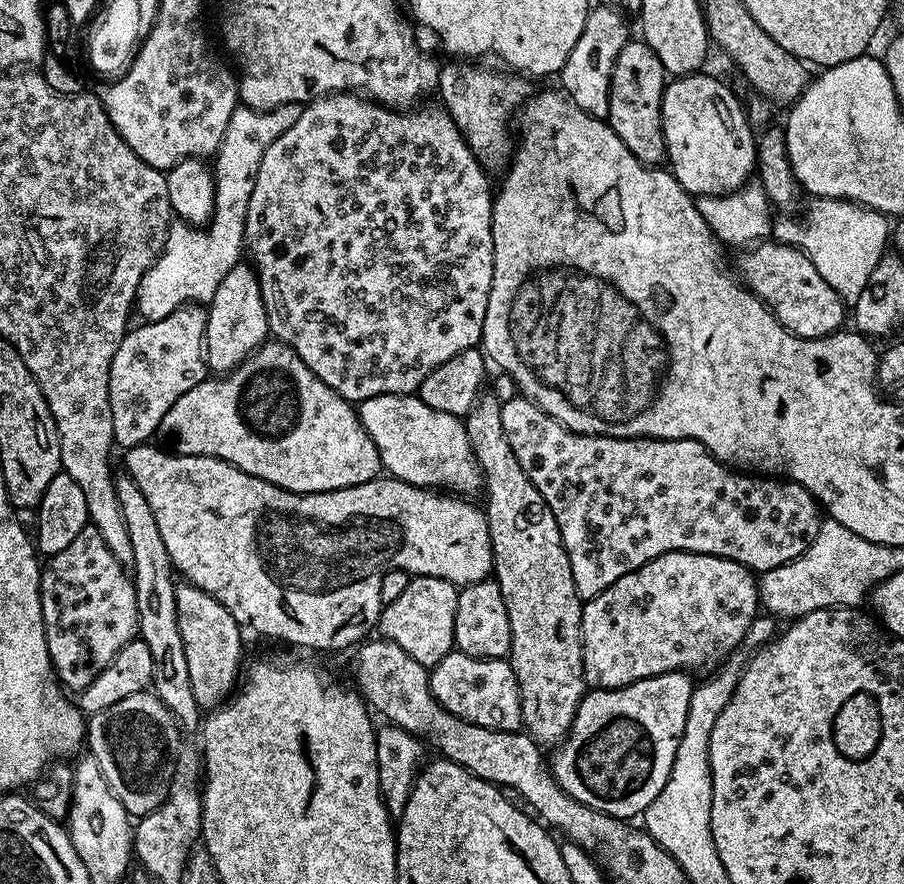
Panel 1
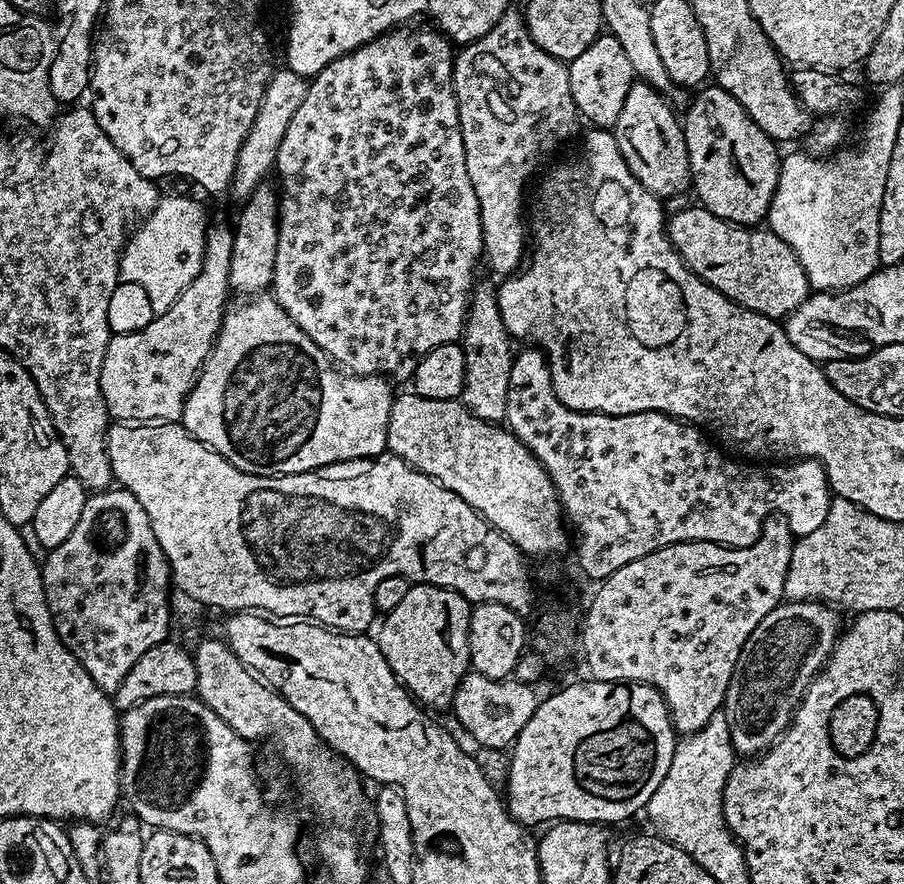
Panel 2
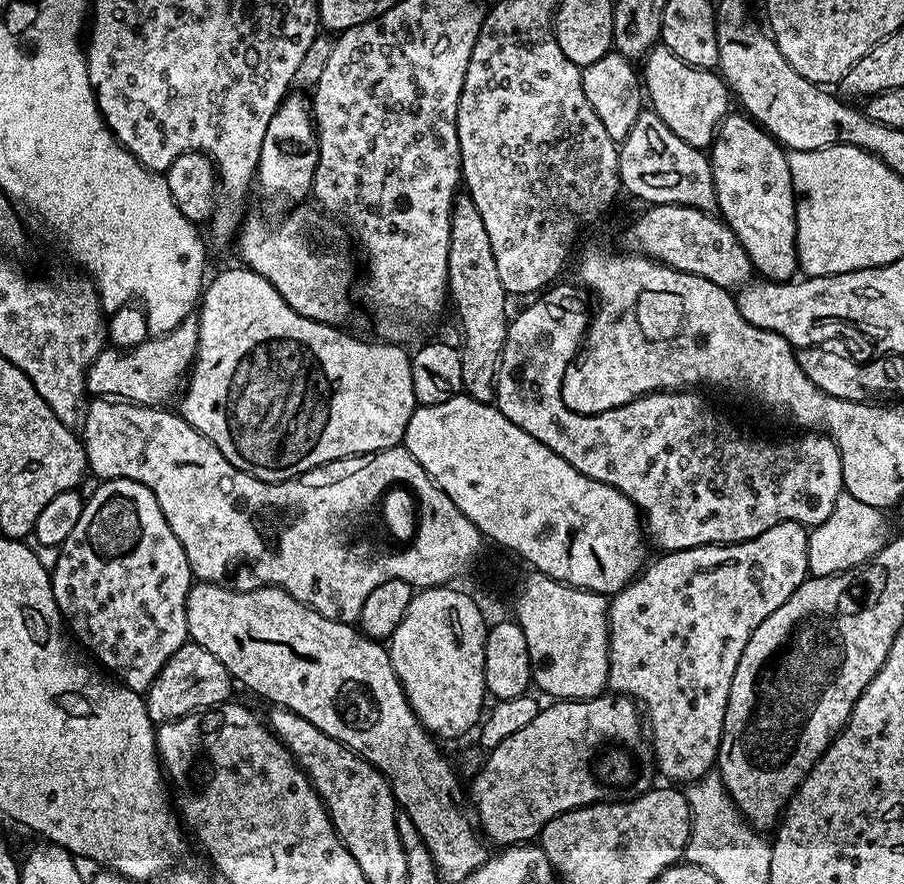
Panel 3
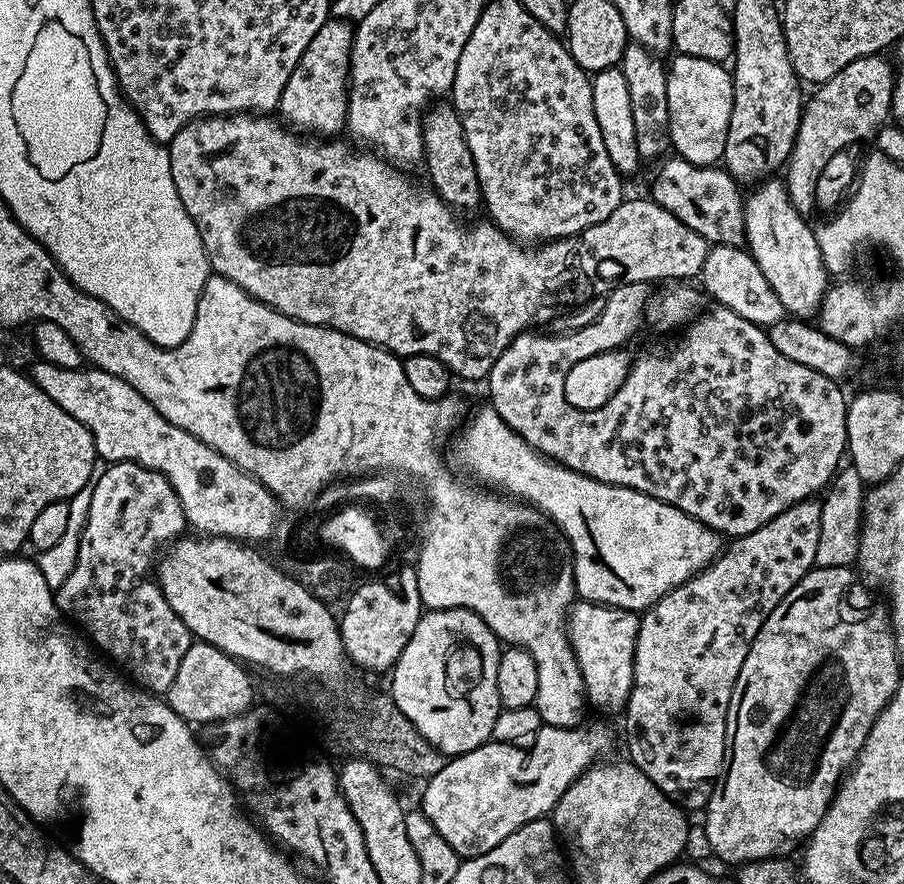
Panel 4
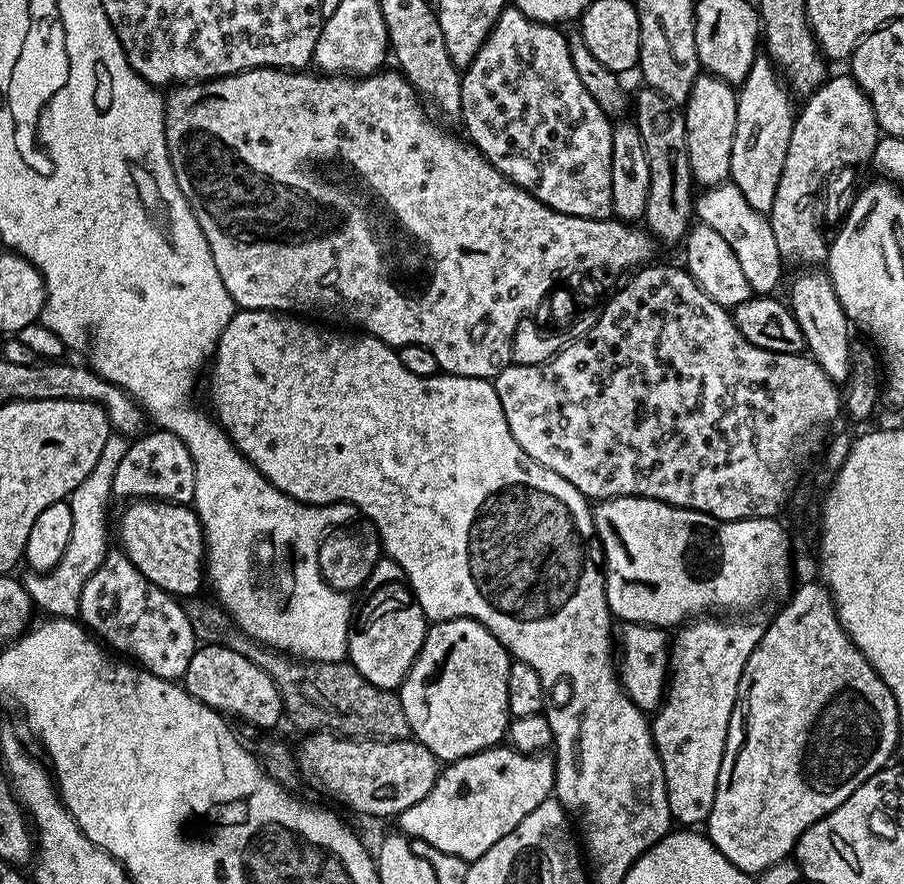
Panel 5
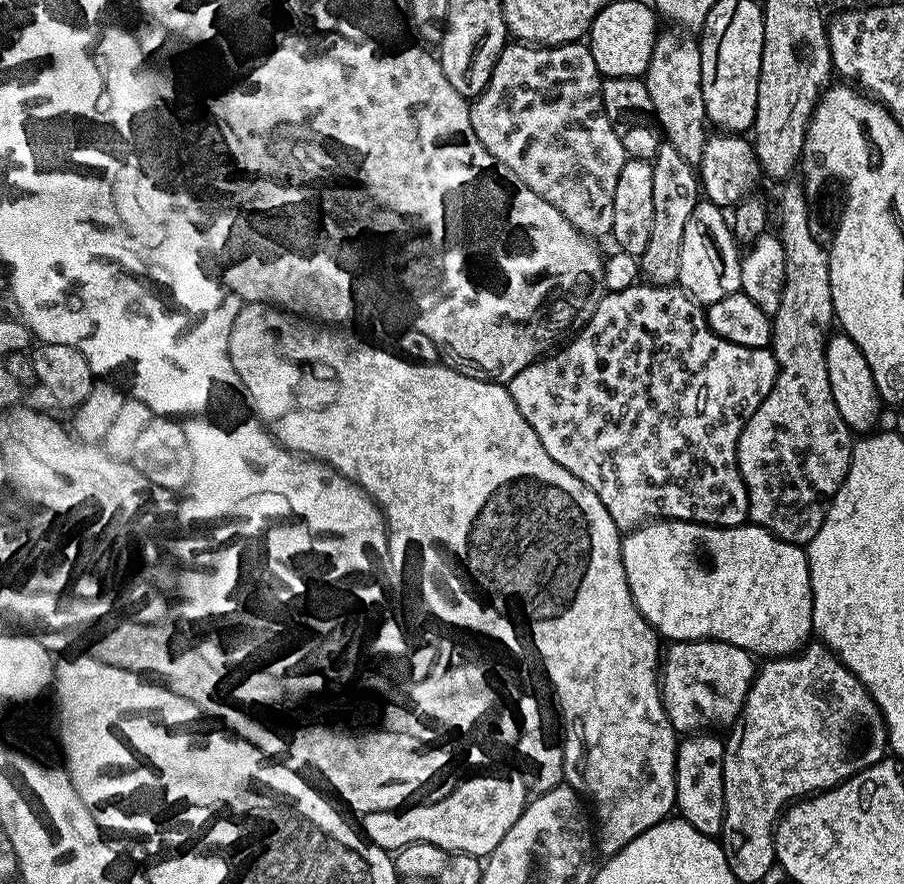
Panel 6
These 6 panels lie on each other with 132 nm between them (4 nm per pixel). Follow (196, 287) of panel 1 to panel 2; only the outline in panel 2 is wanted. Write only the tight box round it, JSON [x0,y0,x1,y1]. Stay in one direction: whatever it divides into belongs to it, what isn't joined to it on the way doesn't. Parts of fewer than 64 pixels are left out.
[120,66,309,314]

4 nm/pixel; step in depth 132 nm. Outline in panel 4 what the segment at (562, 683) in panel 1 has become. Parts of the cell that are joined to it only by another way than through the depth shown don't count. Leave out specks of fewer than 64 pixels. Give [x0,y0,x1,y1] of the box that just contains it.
[424,103,481,213]

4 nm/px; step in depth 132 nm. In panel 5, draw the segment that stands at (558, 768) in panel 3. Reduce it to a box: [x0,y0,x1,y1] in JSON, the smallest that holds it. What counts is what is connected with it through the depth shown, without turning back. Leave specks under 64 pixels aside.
[398,746,556,861]

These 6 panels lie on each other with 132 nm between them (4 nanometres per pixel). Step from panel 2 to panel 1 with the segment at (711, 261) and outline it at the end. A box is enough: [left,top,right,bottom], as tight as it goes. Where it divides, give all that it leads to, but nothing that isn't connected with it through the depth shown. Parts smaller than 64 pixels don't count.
[735,242,846,340]

